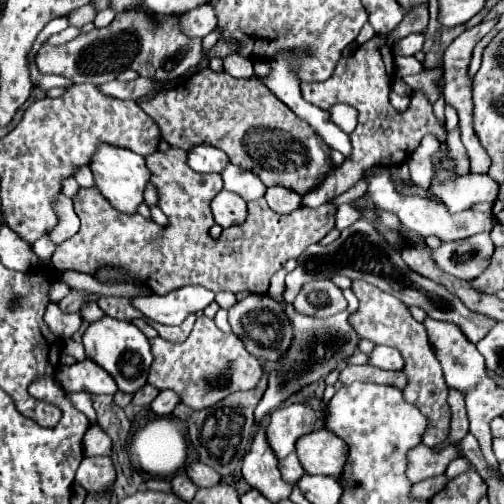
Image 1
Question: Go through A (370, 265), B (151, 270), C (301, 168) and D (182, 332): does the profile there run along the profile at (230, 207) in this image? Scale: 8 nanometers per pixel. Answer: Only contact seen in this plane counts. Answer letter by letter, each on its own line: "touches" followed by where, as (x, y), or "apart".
A: apart
B: touches (240, 223)
C: apart
D: apart

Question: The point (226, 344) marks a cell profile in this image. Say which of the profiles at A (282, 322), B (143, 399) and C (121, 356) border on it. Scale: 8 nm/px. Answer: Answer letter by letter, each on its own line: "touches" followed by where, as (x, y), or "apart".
A: touches (245, 347)
B: touches (154, 386)
C: touches (152, 359)

